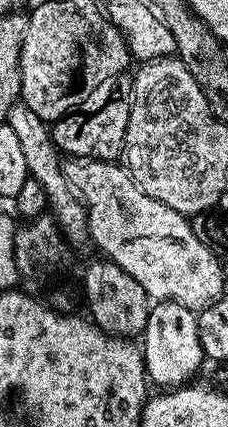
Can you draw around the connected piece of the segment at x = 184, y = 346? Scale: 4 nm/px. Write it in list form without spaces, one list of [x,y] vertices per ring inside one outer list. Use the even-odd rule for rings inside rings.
[[[155,301],[150,308],[148,324],[140,335],[142,358],[146,362],[146,377],[158,388],[185,386],[204,363],[198,314],[183,304],[172,301]]]

